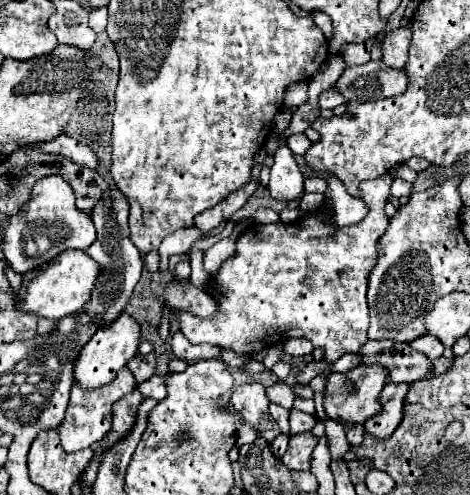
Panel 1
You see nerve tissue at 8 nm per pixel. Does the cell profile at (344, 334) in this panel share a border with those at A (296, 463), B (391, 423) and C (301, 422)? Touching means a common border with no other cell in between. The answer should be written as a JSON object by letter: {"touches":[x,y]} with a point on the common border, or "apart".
{"A":"apart","B":"apart","C":"apart"}

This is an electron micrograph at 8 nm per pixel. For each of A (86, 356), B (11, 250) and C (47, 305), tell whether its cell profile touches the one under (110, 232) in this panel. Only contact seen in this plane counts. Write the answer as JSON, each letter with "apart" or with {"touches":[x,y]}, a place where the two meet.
{"A":{"touches":[111,322]},"B":{"touches":[95,231]},"C":{"touches":[95,278]}}

